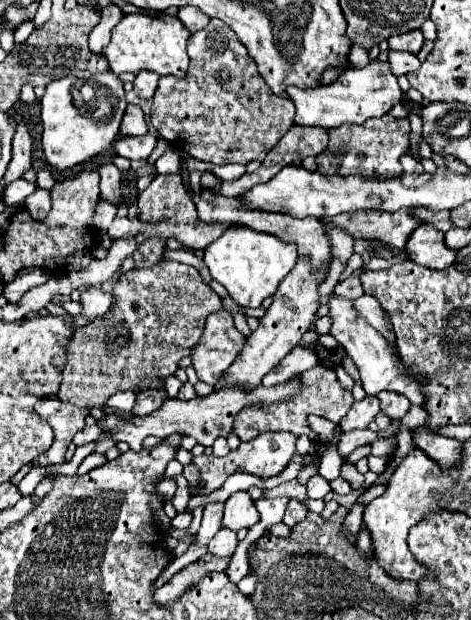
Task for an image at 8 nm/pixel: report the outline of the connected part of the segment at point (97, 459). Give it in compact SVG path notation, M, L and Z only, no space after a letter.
M92 452L90 456L86 456L84 458L84 462L80 464L80 468L78 468L78 474L86 474L86 472L90 472L90 470L94 470L94 468L98 468L98 466L102 466L102 464L106 464L108 460L106 460L106 456L104 454L100 454L100 452Z

